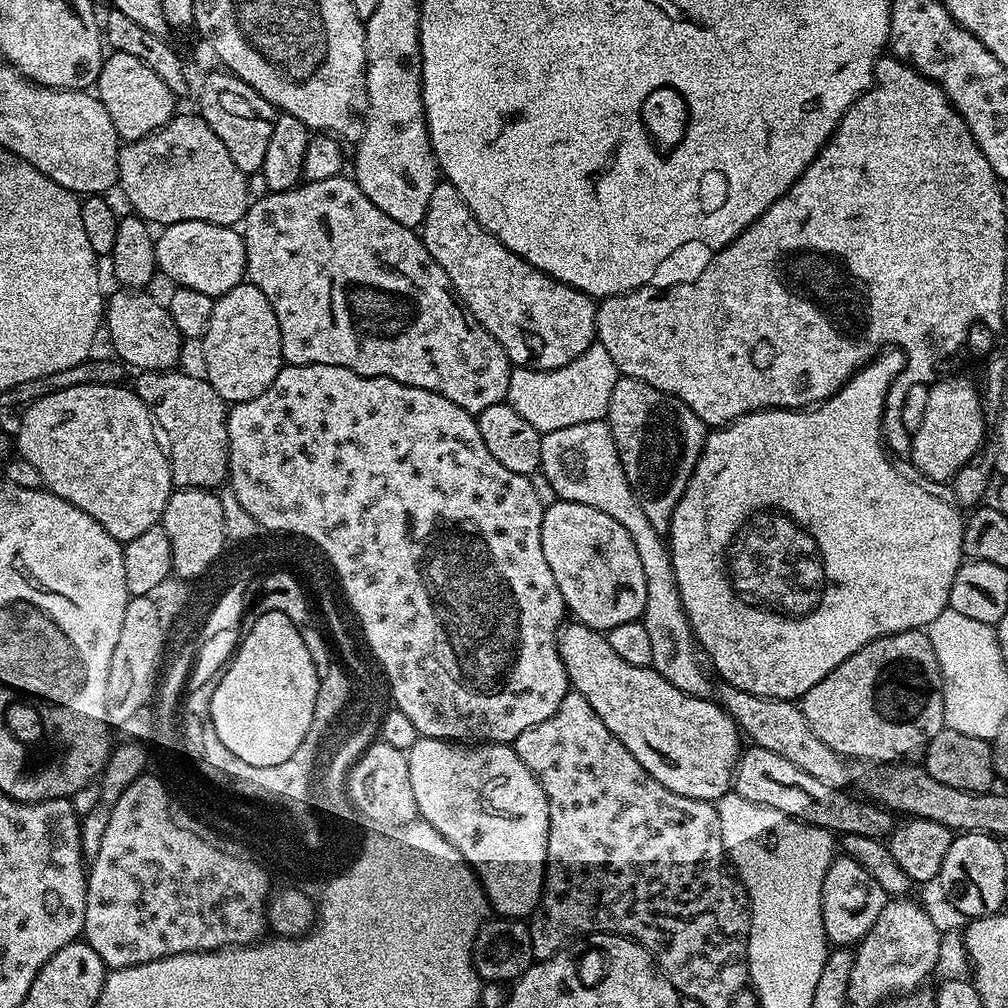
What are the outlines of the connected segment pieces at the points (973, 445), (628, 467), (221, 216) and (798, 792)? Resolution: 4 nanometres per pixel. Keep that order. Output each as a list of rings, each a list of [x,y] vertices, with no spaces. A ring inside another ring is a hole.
[[[964,374],[940,379],[928,392],[922,418],[910,444],[910,458],[917,470],[934,482],[947,483],[957,470],[977,456],[984,432],[988,430],[980,404],[974,398],[972,384]]]
[[[620,376],[616,381],[606,423],[619,447],[622,470],[642,506],[642,514],[650,518],[656,532],[667,533],[674,506],[678,506],[700,457],[706,426],[678,398],[629,376]]]
[[[199,114],[173,115],[157,132],[151,132],[146,138],[127,141],[118,154],[118,188],[119,191],[124,191],[124,196],[132,207],[129,209],[141,220],[156,226],[183,220],[236,226],[248,213],[250,203],[246,174],[234,166],[234,158],[230,158],[226,146],[222,146],[222,138],[210,130],[208,123]]]
[[[755,746],[745,747],[741,751],[736,764],[734,791],[746,798],[746,802],[773,808],[803,824],[813,824],[833,834],[862,834],[866,838],[884,840],[891,836],[894,827],[893,813],[881,805],[864,798],[855,800],[847,796],[849,793],[845,789],[826,786],[818,778],[806,774],[806,770],[798,770],[798,766],[782,758],[782,754]]]

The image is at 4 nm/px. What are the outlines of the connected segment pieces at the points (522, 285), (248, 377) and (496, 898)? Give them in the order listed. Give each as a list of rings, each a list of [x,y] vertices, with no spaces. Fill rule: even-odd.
[[[438,186],[430,194],[422,239],[426,250],[446,270],[456,295],[508,351],[515,367],[534,368],[537,372],[561,368],[596,340],[593,297],[547,276],[483,231],[456,188]]]
[[[251,282],[234,286],[234,290],[215,297],[210,322],[202,337],[203,344],[203,375],[229,405],[258,398],[258,394],[278,378],[284,364],[278,318],[266,294]]]
[[[421,736],[419,740],[414,742],[414,746],[407,754],[408,765],[410,766],[410,786],[414,786],[414,802],[416,803],[419,819],[424,820],[430,826],[434,826],[434,830],[438,830],[438,834],[442,834],[442,838],[446,838],[446,842],[450,842],[450,846],[454,846],[454,850],[458,850],[458,854],[462,854],[462,858],[476,873],[476,877],[479,878],[491,911],[493,913],[497,912],[495,913],[497,917],[531,917],[532,911],[538,906],[540,895],[544,889],[544,863],[546,862],[546,846],[548,845],[548,831],[550,830],[550,814],[548,813],[548,799],[538,782],[538,778],[528,769],[526,762],[522,762],[522,758],[518,758],[515,747],[507,744],[457,742],[455,740],[439,740],[438,738]]]

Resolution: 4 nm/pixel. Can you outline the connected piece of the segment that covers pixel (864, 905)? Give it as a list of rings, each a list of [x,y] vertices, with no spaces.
[[[840,854],[832,861],[830,870],[826,870],[826,878],[822,882],[822,922],[828,943],[832,946],[855,946],[860,939],[878,922],[878,914],[882,914],[889,896],[882,886],[858,862],[849,856]]]

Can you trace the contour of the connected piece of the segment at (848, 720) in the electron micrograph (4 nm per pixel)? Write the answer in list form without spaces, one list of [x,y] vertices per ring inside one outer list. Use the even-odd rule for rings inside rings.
[[[919,628],[870,641],[862,646],[862,650],[850,654],[846,662],[834,666],[834,670],[830,670],[818,686],[810,686],[798,703],[806,722],[810,722],[810,730],[814,730],[814,734],[822,738],[830,750],[852,762],[898,764],[919,761],[934,734],[945,728],[944,683],[938,658],[934,654],[934,646],[930,646],[927,631]]]

